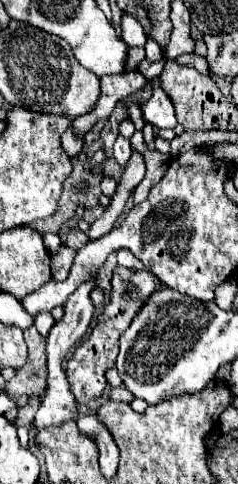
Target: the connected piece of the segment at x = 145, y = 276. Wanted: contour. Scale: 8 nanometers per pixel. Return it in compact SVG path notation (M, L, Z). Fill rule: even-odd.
M121 265L115 267L113 279L111 279L109 303L105 305L101 319L93 327L91 335L75 349L73 357L67 361L67 371L65 371L67 381L79 403L91 403L103 395L103 389L107 387L105 373L107 369L115 367L115 357L119 353L119 337L127 331L127 325L131 325L131 321L135 319L135 313L139 313L139 309L143 307L143 301L147 301L147 297L151 297L151 293L159 289L161 289L161 283L153 273L145 269L135 271Z

